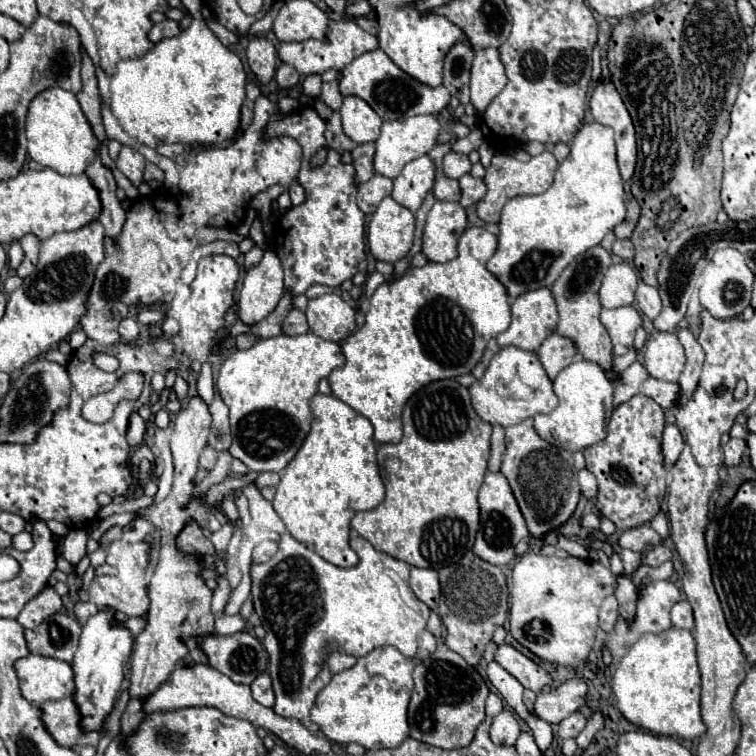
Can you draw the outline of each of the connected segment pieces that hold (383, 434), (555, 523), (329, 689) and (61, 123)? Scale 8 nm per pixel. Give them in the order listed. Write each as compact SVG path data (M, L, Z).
M469 227L459 239L459 255L455 259L447 263L427 263L425 267L409 267L403 275L387 279L371 295L365 311L365 325L347 337L343 347L347 363L329 375L329 385L337 399L373 423L377 443L399 443L403 435L401 411L407 399L431 381L471 373L487 341L509 327L511 309L507 291L485 267L495 249L497 237L493 233L483 227Z
M525 419L513 427L507 427L505 439L507 451L501 463L501 473L507 477L513 489L531 535L543 537L547 531L557 529L571 517L581 497L573 455L541 439L533 429L533 419Z
M395 647L373 649L369 655L365 655L357 661L357 667L343 671L341 675L333 675L331 683L319 691L313 711L311 711L313 723L317 723L321 727L321 731L327 735L327 739L331 739L339 745L359 743L365 749L385 749L385 747L393 749L393 747L401 745L409 737L407 705L409 705L411 691L413 691L411 673L413 673L415 665L417 665L415 659L401 655Z
M53 87L41 91L29 105L27 113L27 153L33 161L55 169L61 175L81 175L97 157L99 141L83 115L77 97L71 91Z

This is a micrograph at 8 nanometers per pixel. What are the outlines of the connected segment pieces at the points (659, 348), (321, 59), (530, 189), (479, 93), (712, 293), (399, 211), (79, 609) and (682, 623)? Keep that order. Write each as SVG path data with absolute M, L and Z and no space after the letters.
M653 333L645 341L643 365L651 377L675 383L685 365L685 349L675 333Z
M329 21L329 29L325 39L307 39L307 41L293 41L293 43L281 43L279 45L279 59L283 63L289 63L297 67L301 75L311 75L311 73L325 73L327 69L341 71L345 65L353 61L353 57L359 57L367 51L377 49L377 37L365 33L361 27L357 27L353 21Z
M495 151L493 159L491 159L491 165L487 167L487 173L485 173L485 183L487 183L487 195L479 201L479 207L477 207L477 215L487 221L487 223L497 223L499 219L499 211L503 209L503 205L513 199L513 197L519 197L519 195L539 195L539 193L545 193L549 189L549 185L553 183L553 175L557 171L557 161L553 157L553 153L549 151L543 151L535 157L531 157L527 163L523 161L517 161L513 155L509 153L503 153L503 151Z
M493 47L475 51L471 69L471 103L479 113L493 101L495 95L505 87L505 67L499 59L499 51Z
M719 249L703 271L703 283L701 283L701 291L699 291L701 305L717 319L737 317L737 315L743 313L745 307L749 307L753 279L755 279L755 275L747 267L745 255L741 251L737 251L737 249Z
M385 197L373 213L367 229L369 249L375 259L395 263L407 255L413 245L415 215L391 197Z
M77 601L77 605L75 605L75 617L77 617L77 621L83 625L91 615L95 615L97 611L99 611L99 607L97 605L93 605L93 603L85 603L85 601Z
M679 601L673 605L671 609L671 621L675 627L679 629L687 629L687 631L693 631L693 611L691 611L691 605L689 601Z

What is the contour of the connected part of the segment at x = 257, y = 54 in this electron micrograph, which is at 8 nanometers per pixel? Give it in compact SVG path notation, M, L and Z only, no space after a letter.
M265 37L251 39L247 47L247 63L261 83L269 83L277 69L277 51Z

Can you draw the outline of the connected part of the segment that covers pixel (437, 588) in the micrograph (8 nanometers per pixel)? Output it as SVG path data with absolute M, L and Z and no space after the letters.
M411 567L409 585L423 603L427 603L431 609L437 609L437 603L441 597L441 585L439 585L439 577L435 569Z

